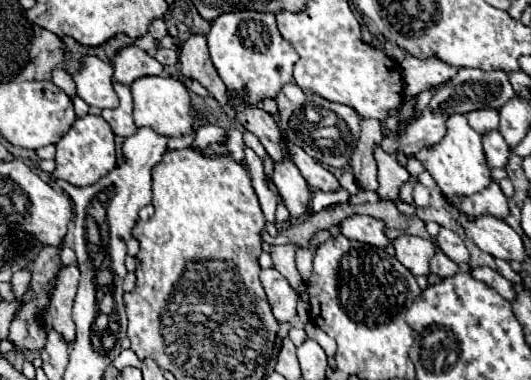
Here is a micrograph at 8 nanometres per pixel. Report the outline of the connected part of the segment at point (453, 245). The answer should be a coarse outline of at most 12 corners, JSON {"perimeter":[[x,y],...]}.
{"perimeter":[[447,228],[435,238],[453,262],[469,262],[463,240]]}

